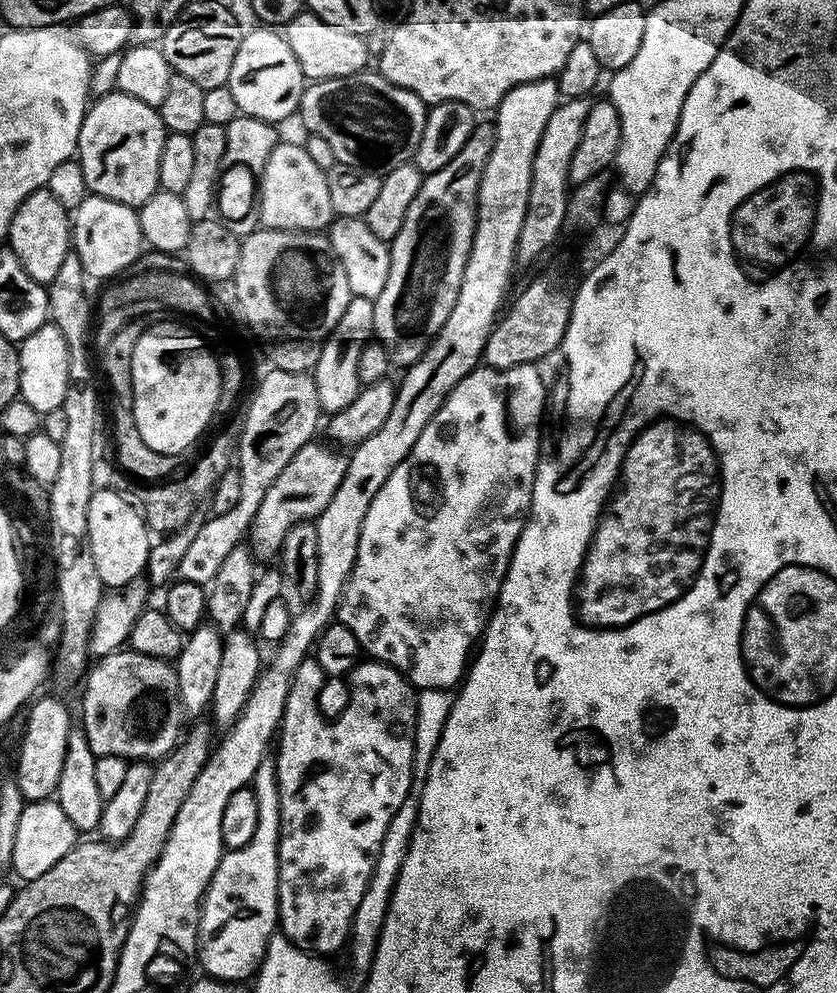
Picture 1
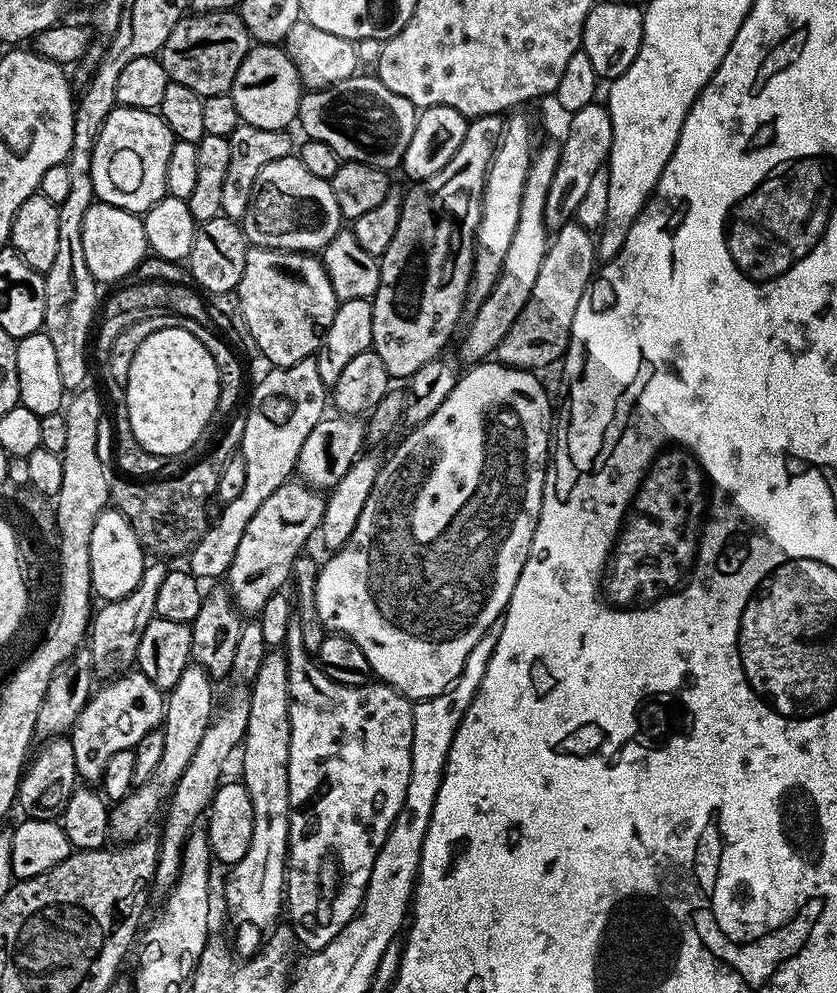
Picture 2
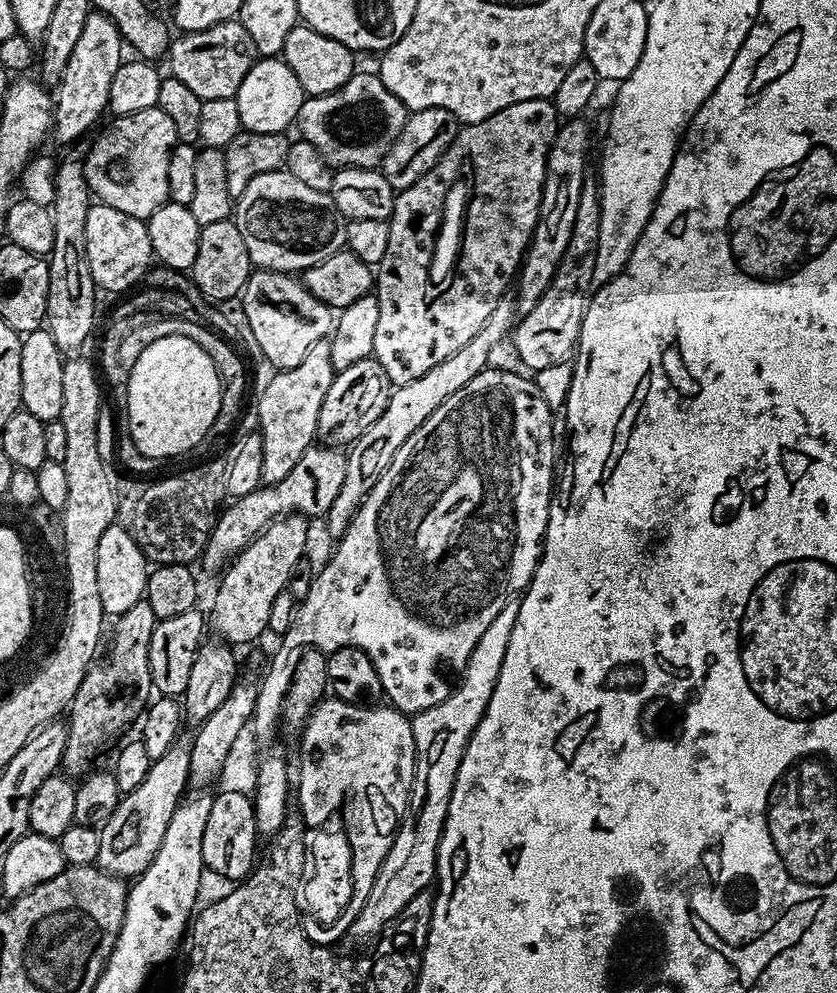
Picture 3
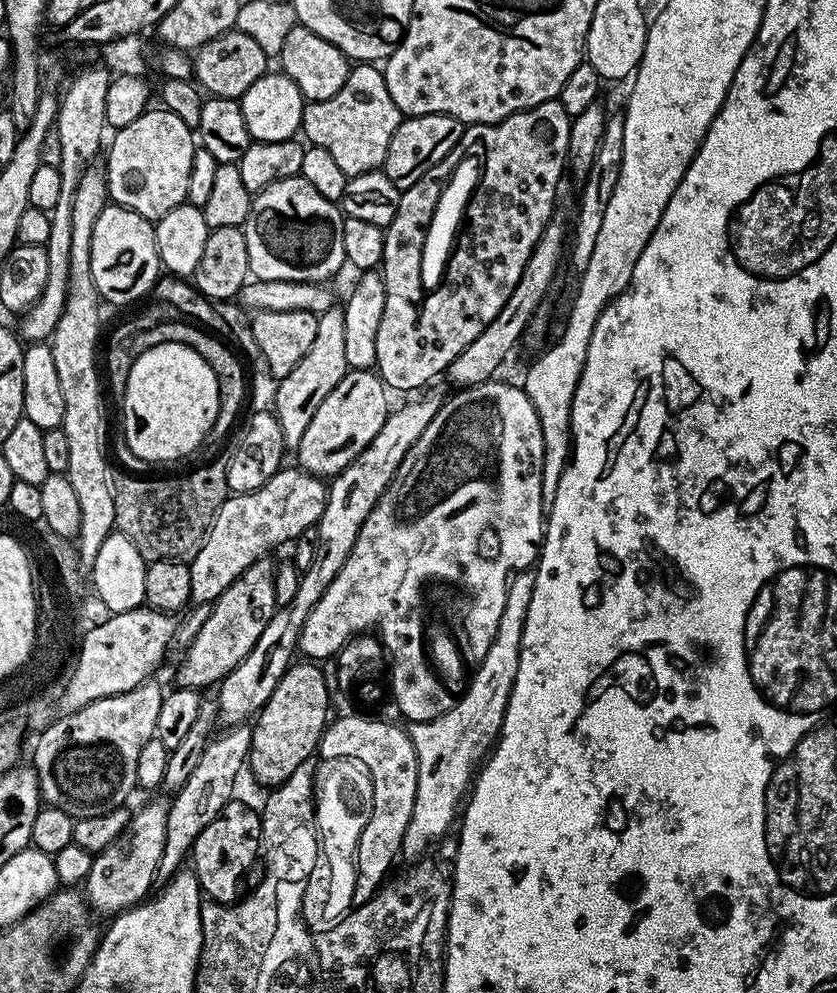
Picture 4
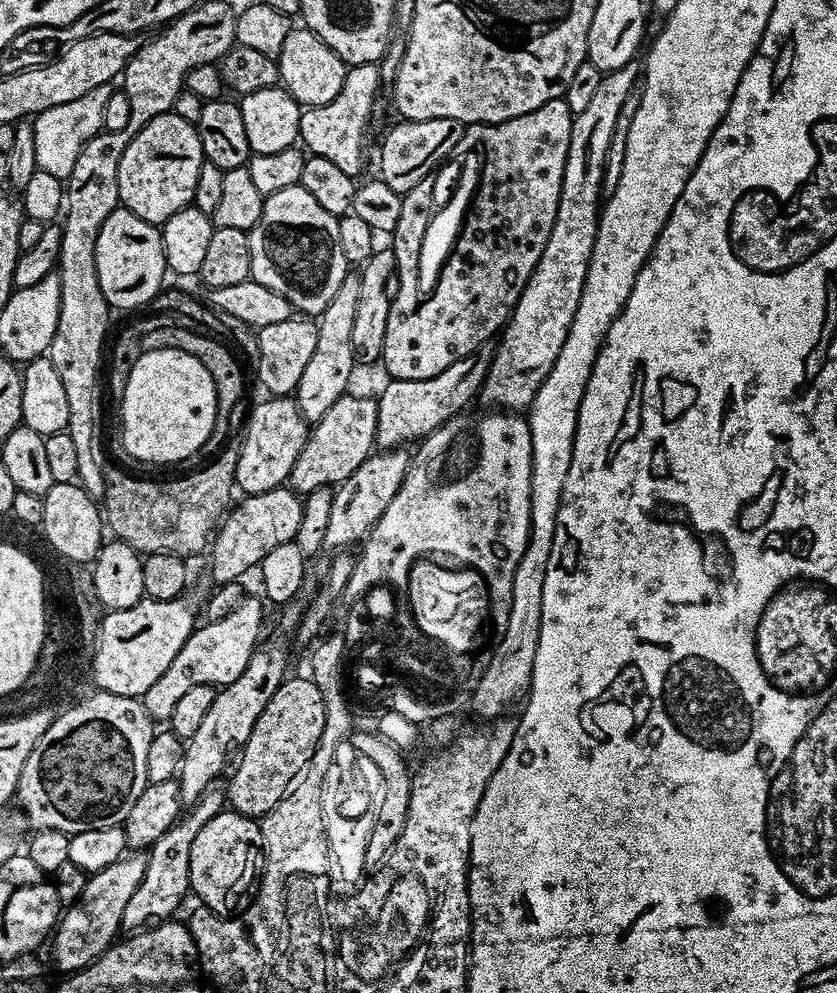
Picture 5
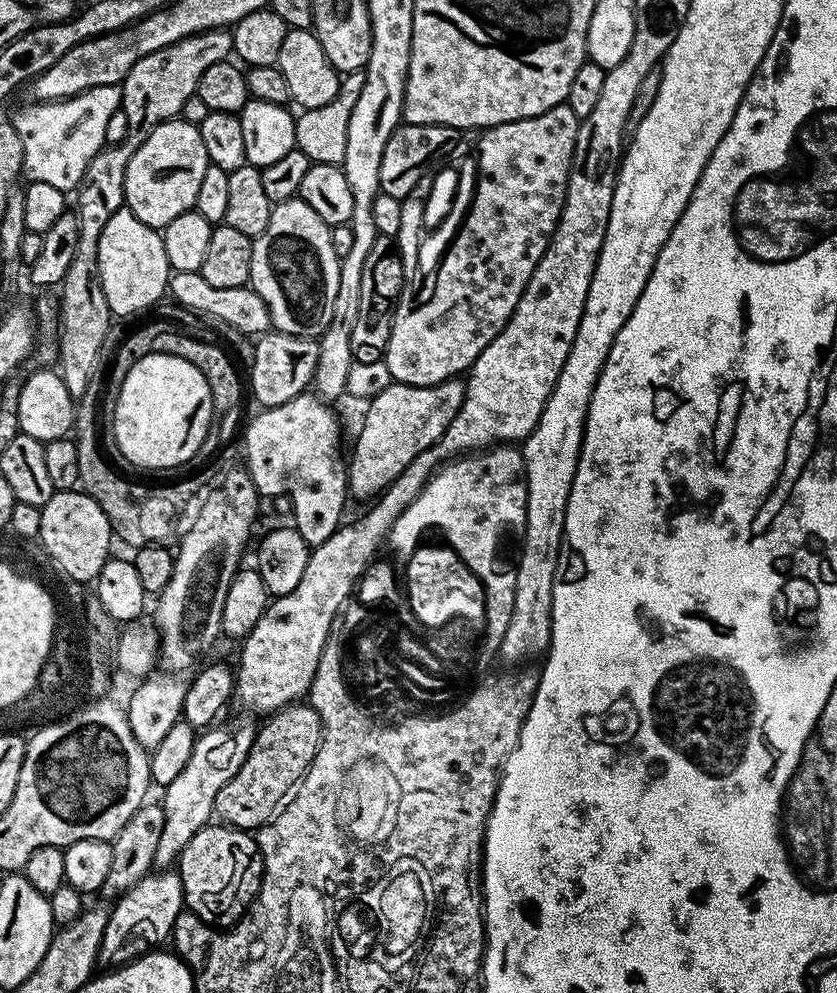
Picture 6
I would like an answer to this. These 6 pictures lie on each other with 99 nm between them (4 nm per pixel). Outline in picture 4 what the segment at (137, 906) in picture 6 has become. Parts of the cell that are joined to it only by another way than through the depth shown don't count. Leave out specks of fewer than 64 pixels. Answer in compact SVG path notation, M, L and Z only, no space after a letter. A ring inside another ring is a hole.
M247 723L231 725L224 733L213 735L208 745L202 750L202 758L198 758L198 766L190 773L190 778L171 797L166 818L166 846L162 846L162 858L158 873L161 881L167 882L185 867L194 842L220 811L233 803L232 791L236 788L236 779L240 771L245 771L248 763L248 752L252 749L252 729Z

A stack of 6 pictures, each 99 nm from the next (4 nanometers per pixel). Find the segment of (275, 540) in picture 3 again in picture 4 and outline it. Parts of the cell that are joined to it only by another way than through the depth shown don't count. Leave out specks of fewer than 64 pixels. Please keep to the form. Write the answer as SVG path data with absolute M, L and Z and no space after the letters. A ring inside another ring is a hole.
M261 558L254 562L211 605L212 613L205 615L201 630L183 653L184 661L176 672L175 683L179 687L205 690L210 684L219 685L224 676L230 674L246 654L250 654L254 642L258 642L262 630L266 630L266 622L270 622L278 607L274 598L276 570L270 561Z

